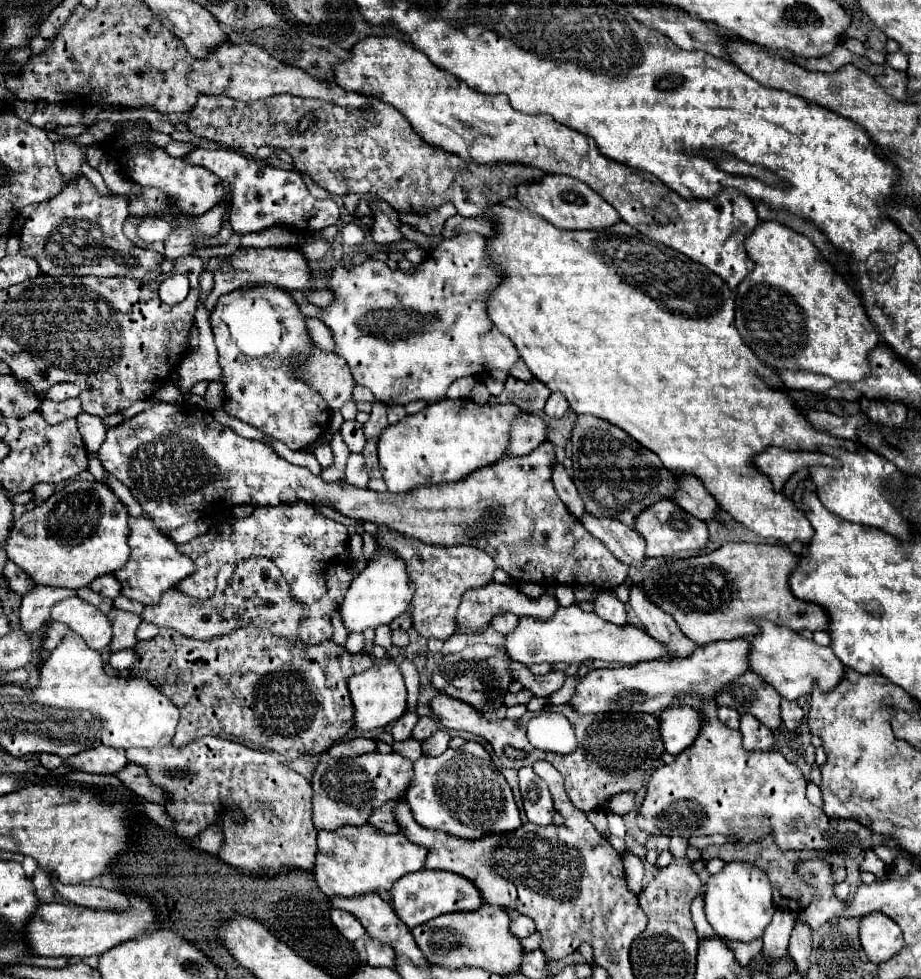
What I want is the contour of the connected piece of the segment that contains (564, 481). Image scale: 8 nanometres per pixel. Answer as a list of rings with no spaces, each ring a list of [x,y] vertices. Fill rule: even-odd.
[[[555,461],[555,465],[553,465],[553,485],[555,485],[555,491],[559,493],[561,501],[567,505],[567,509],[569,509],[575,517],[581,517],[583,511],[585,511],[583,501],[581,501],[581,497],[579,497],[579,493],[577,493],[577,489],[575,489],[571,477],[567,475],[563,463],[559,463],[559,461]]]

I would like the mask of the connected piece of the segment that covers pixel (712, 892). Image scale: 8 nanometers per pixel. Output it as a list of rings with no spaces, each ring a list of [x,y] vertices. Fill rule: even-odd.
[[[729,861],[717,875],[711,875],[705,883],[703,899],[707,921],[711,923],[715,933],[719,937],[737,939],[745,943],[759,939],[775,913],[769,877],[759,867],[747,861]]]

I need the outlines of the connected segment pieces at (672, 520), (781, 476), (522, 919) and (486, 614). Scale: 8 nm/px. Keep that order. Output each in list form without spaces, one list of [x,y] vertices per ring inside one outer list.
[[[653,505],[635,517],[635,531],[645,539],[647,557],[663,557],[683,551],[701,551],[709,541],[707,525],[673,507],[667,523],[653,517]]]
[[[779,447],[765,449],[755,457],[755,467],[771,479],[775,491],[781,491],[787,479],[799,469],[799,451],[785,451]]]
[[[519,915],[517,919],[513,919],[513,921],[511,921],[509,929],[511,929],[511,933],[513,933],[515,937],[523,939],[523,937],[529,937],[531,933],[535,933],[535,923],[533,923],[529,917]]]
[[[489,583],[485,587],[479,587],[479,589],[469,589],[465,595],[463,595],[463,601],[459,605],[459,611],[457,611],[457,623],[459,627],[463,629],[487,629],[489,627],[489,621],[495,613],[505,613],[505,611],[511,611],[515,615],[531,615],[531,617],[539,617],[539,619],[549,619],[555,611],[559,609],[557,601],[551,597],[551,595],[541,595],[539,599],[529,599],[525,597],[517,583],[509,583],[509,585],[501,585],[501,583]]]

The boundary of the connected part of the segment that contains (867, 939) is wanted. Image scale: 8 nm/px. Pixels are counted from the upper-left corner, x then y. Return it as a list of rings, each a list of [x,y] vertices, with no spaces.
[[[873,913],[861,919],[859,937],[861,947],[871,963],[883,963],[903,947],[903,933],[899,925],[881,913]]]

